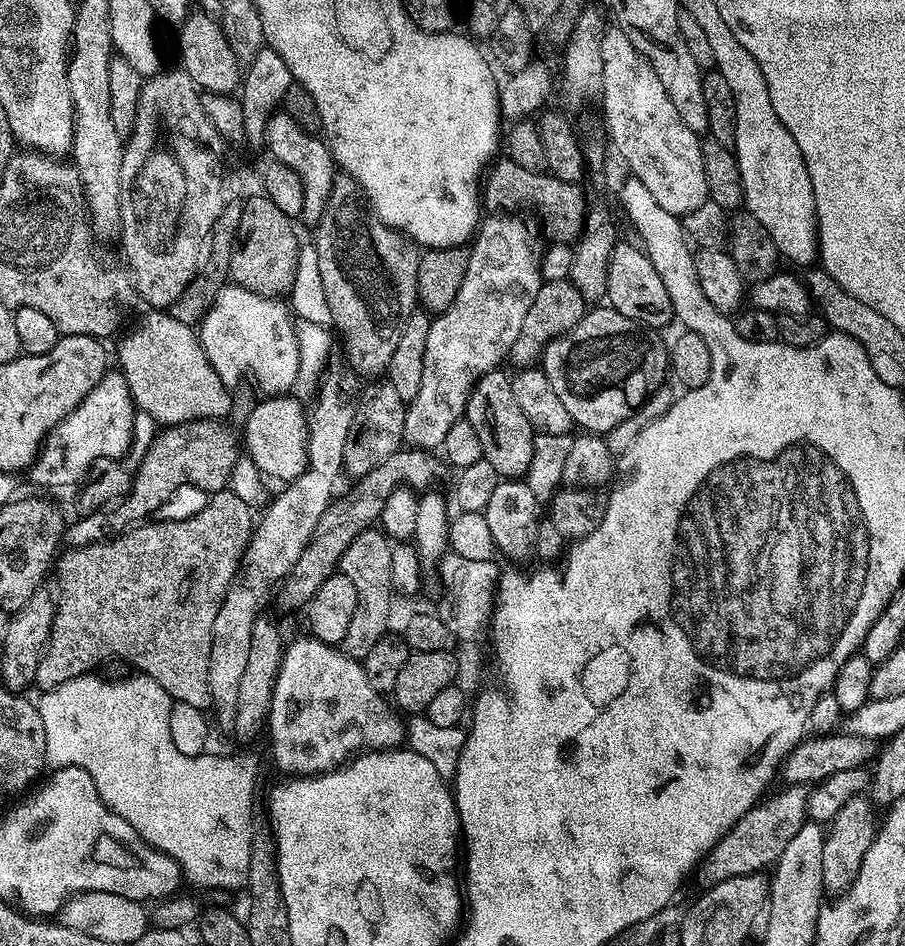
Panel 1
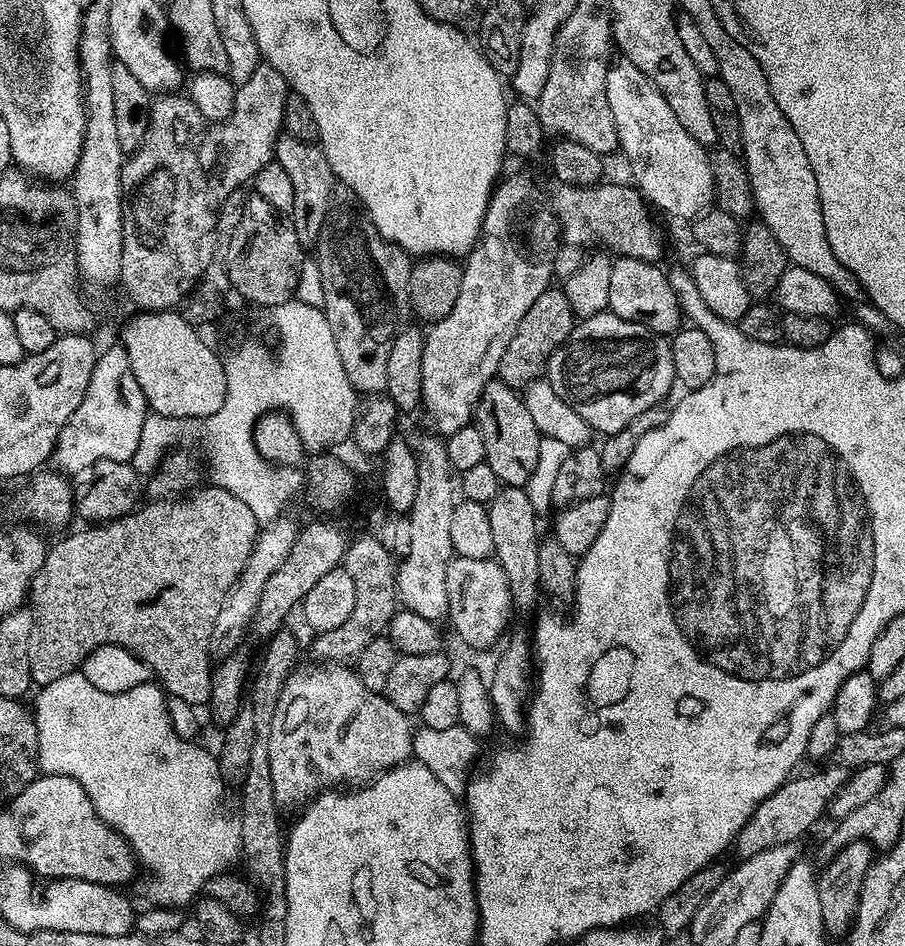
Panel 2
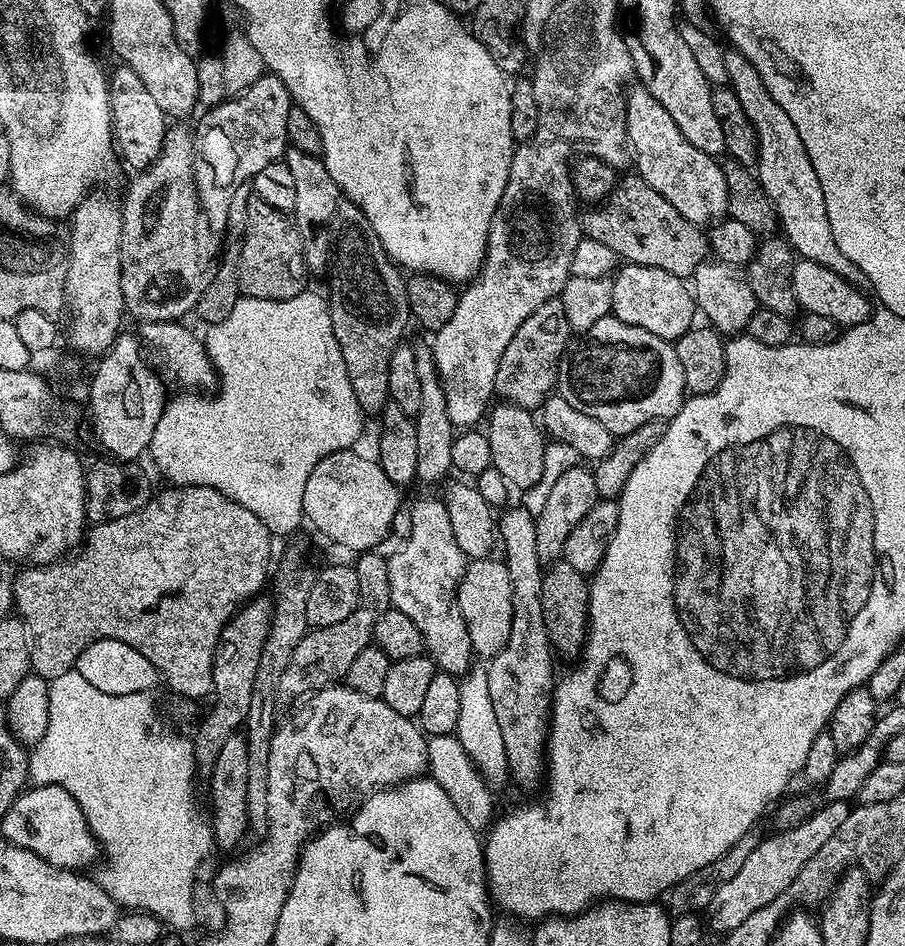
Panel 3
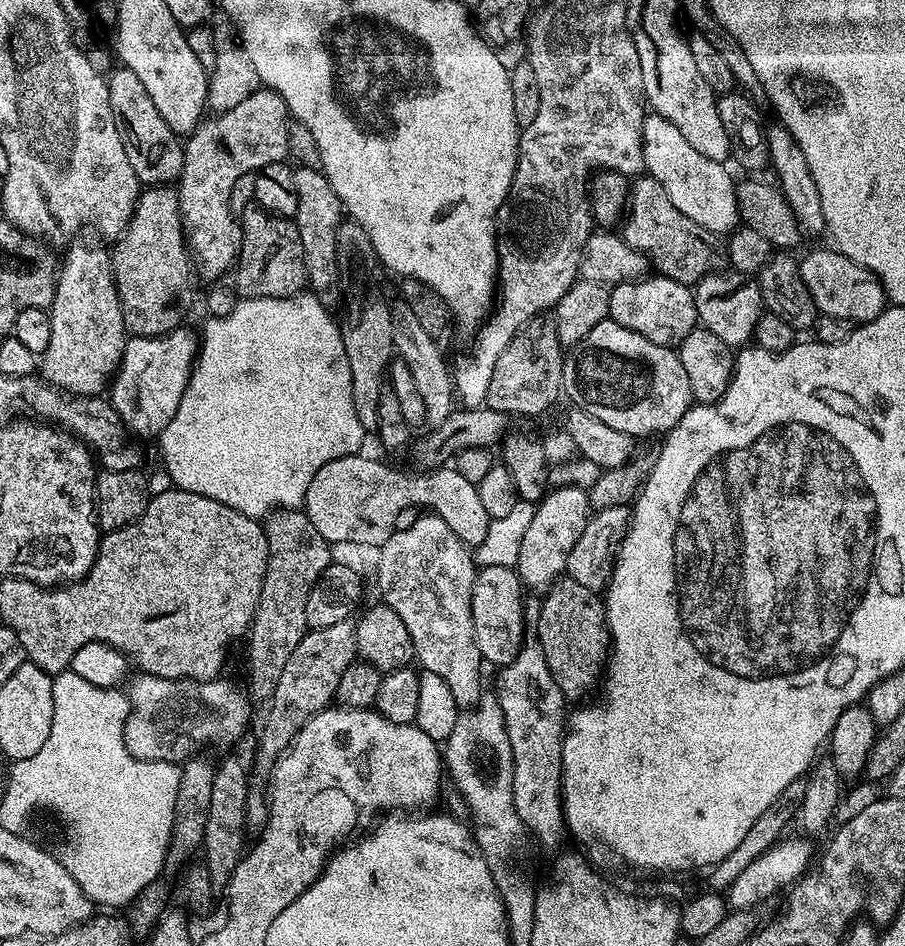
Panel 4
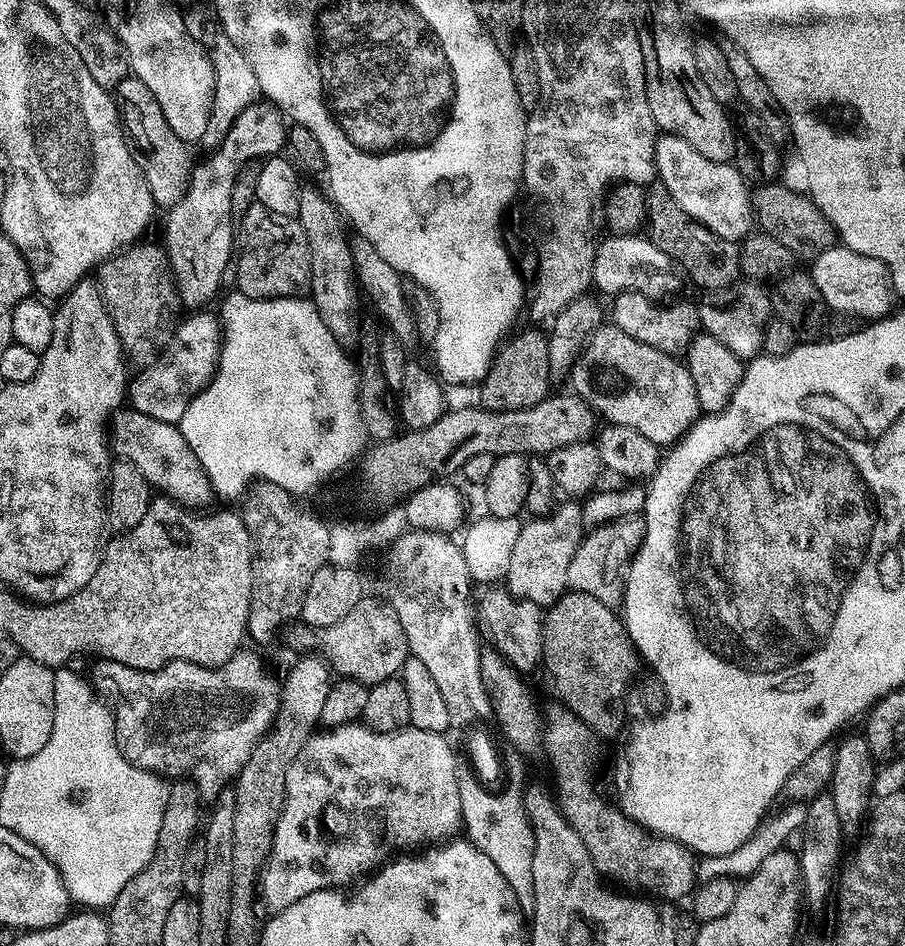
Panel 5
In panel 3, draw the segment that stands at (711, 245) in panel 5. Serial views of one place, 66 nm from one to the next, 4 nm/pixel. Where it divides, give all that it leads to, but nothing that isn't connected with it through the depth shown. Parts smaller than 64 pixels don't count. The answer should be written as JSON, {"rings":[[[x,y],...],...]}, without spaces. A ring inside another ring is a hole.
{"rings":[[[637,174],[621,175],[616,181],[616,189],[605,198],[603,204],[589,207],[587,211],[582,216],[583,235],[594,242],[606,242],[606,246],[610,246],[610,250],[614,250],[621,261],[654,266],[658,270],[666,270],[666,274],[690,278],[698,270],[698,266],[709,259],[707,235],[697,225],[680,216],[678,210],[662,194]]]}

